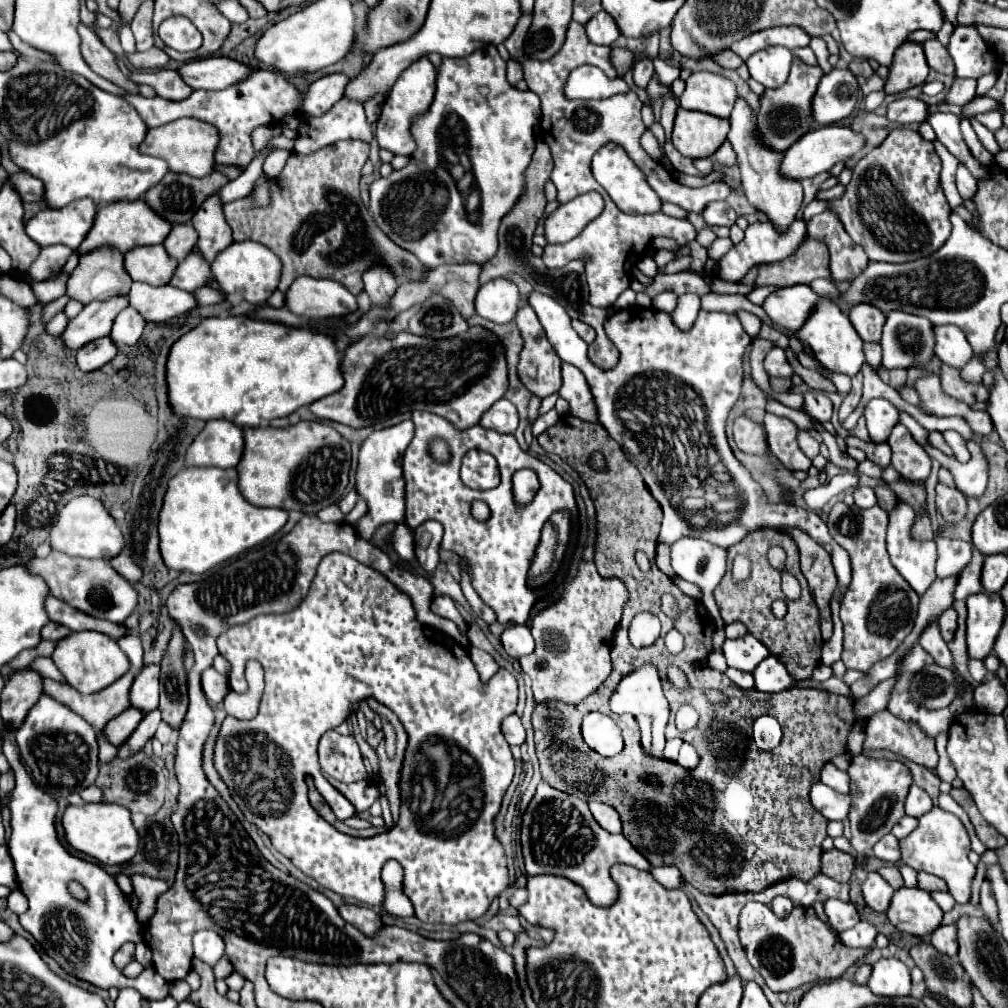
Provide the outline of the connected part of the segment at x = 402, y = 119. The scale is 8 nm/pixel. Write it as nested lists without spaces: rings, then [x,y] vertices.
[[[423,56],[423,58],[415,60],[415,64],[411,64],[411,68],[401,72],[399,80],[391,88],[389,96],[385,98],[376,128],[376,140],[379,142],[379,146],[385,150],[391,150],[395,154],[411,156],[417,148],[415,138],[411,136],[411,124],[415,122],[417,116],[421,116],[429,110],[429,106],[433,102],[433,94],[435,94],[435,66],[429,62],[427,56]]]

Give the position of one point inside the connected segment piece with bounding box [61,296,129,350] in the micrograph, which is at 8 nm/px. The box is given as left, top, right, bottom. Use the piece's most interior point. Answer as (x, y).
(94, 321)

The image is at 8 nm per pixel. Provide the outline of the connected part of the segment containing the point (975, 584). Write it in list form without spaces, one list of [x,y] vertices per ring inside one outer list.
[[[973,550],[971,562],[963,568],[963,572],[959,576],[959,582],[957,582],[957,588],[955,588],[955,600],[963,600],[965,596],[983,592],[981,570],[983,570],[983,556],[977,550]]]

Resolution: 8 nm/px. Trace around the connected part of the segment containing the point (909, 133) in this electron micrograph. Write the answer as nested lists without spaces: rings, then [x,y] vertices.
[[[905,128],[893,130],[881,146],[871,150],[855,164],[853,180],[847,184],[843,198],[831,202],[817,202],[817,200],[809,202],[803,210],[803,218],[809,220],[811,216],[827,208],[833,208],[839,214],[847,234],[867,252],[869,260],[873,262],[897,264],[929,256],[935,250],[939,250],[939,246],[945,244],[945,240],[951,234],[951,222],[949,222],[951,208],[939,184],[939,172],[941,172],[941,158],[937,156],[929,140],[923,140],[915,130],[905,130]]]

